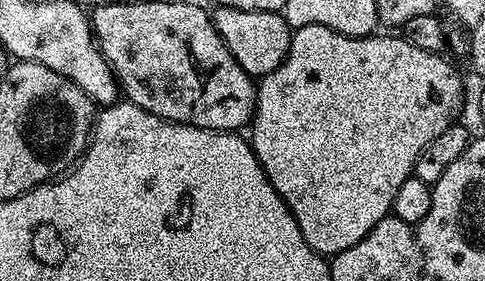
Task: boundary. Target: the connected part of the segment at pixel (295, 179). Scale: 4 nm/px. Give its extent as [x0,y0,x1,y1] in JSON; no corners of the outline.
[250,26,464,256]

